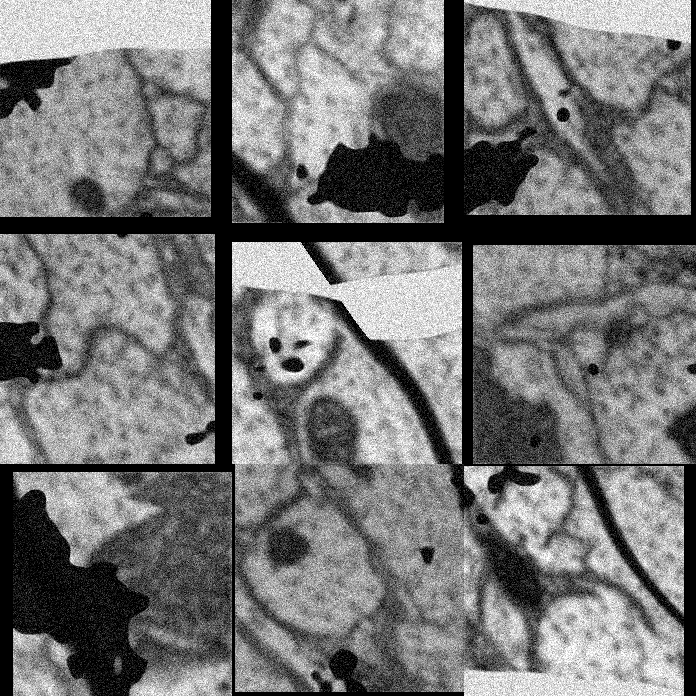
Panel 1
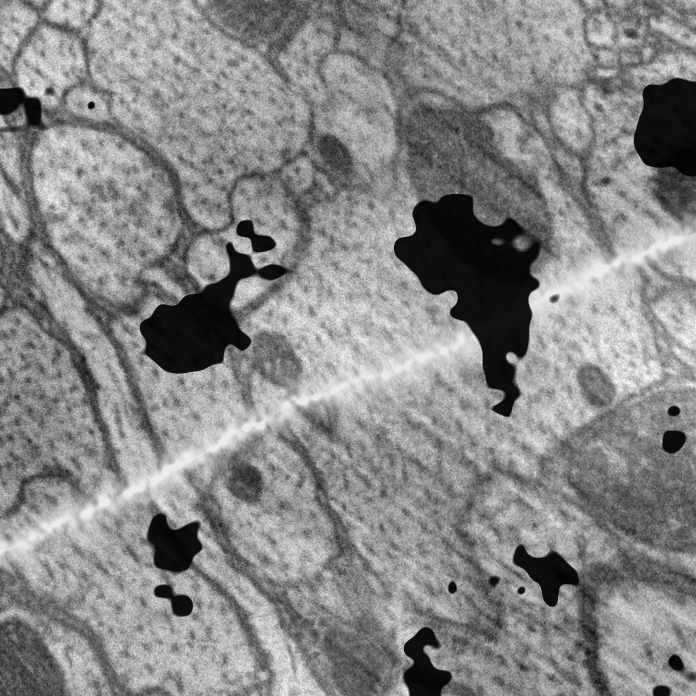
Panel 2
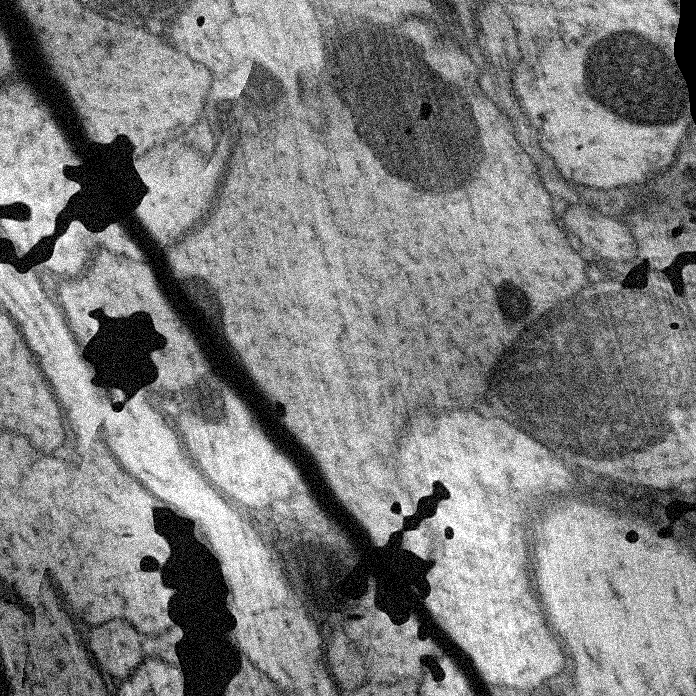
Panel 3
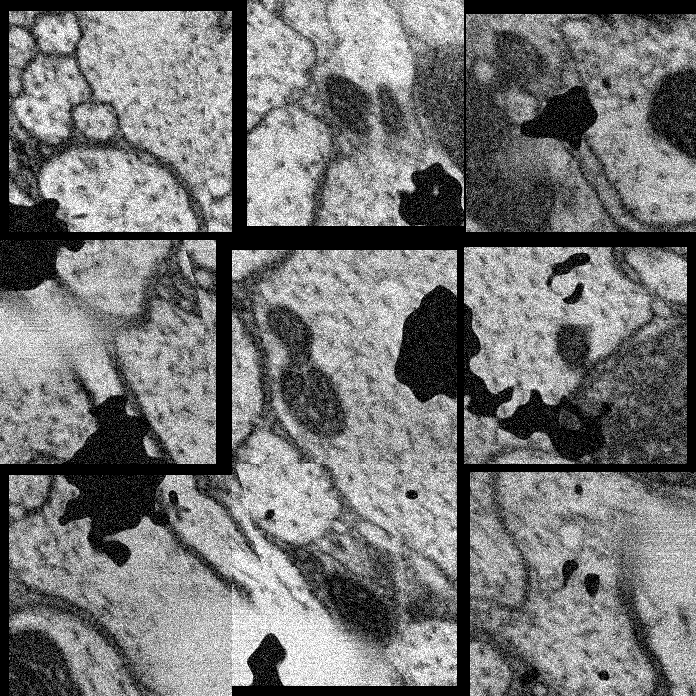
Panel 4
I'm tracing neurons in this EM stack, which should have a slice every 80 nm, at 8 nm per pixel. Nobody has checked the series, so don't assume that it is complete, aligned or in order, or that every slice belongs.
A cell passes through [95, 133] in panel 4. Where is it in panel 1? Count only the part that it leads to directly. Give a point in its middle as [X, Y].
[561, 553]

